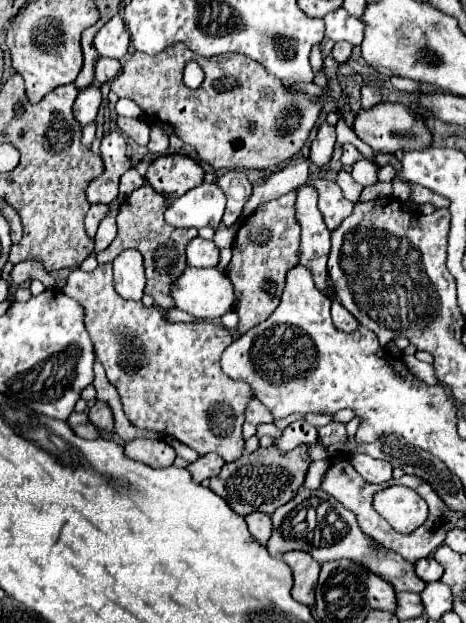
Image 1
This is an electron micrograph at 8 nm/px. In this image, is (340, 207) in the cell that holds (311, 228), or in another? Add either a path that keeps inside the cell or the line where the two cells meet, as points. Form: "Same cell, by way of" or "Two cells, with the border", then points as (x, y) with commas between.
Two cells, with the border (305, 185), (315, 188), (315, 191), (317, 192), (318, 210), (322, 213), (322, 218), (324, 219), (324, 222), (326, 223), (328, 230), (331, 231)

